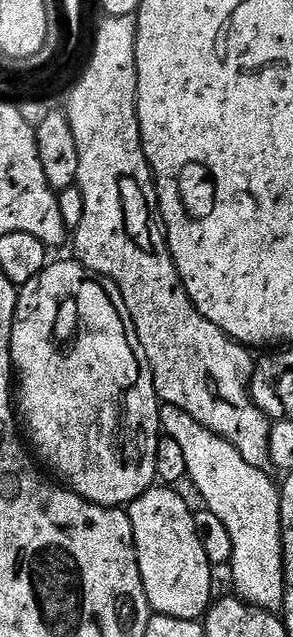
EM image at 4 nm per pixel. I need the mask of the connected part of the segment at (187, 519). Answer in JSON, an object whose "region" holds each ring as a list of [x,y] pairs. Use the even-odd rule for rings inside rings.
{"region":[[[153,485],[141,497],[137,497],[126,508],[125,514],[131,520],[131,532],[135,538],[135,554],[139,557],[139,572],[143,578],[143,588],[147,594],[147,602],[150,603],[152,612],[158,613],[160,616],[168,619],[181,619],[184,621],[192,621],[191,619],[202,620],[206,616],[209,608],[212,606],[213,598],[211,599],[211,574],[213,568],[209,557],[205,557],[205,548],[201,545],[201,537],[197,537],[197,529],[195,528],[195,516],[192,508],[187,508],[187,503],[175,491],[170,491],[167,487],[159,487]]]}

